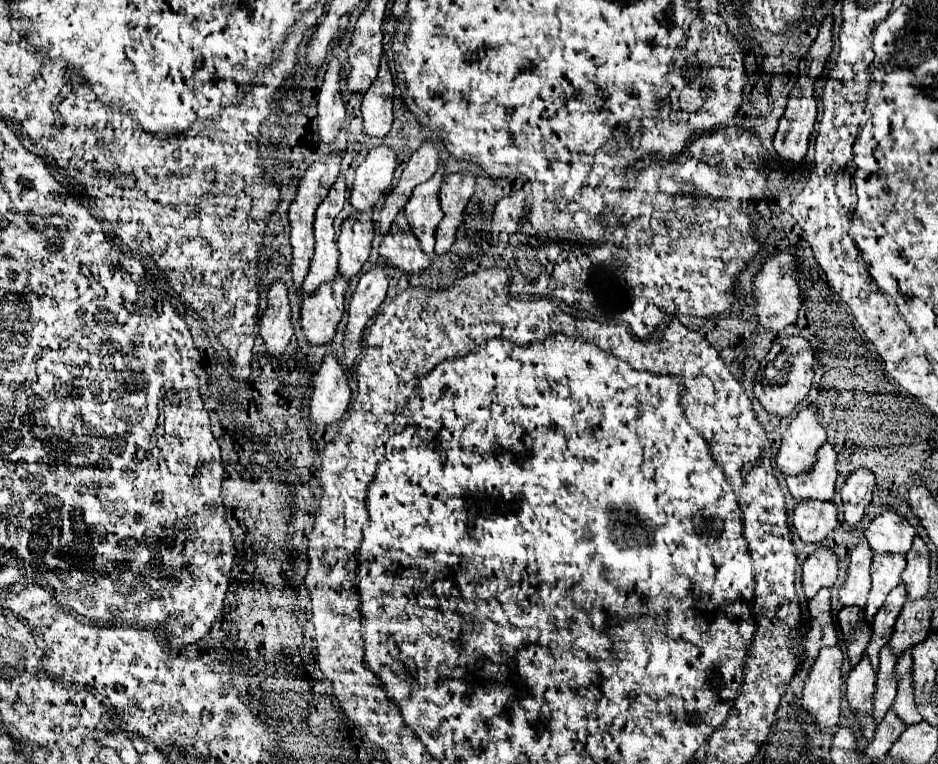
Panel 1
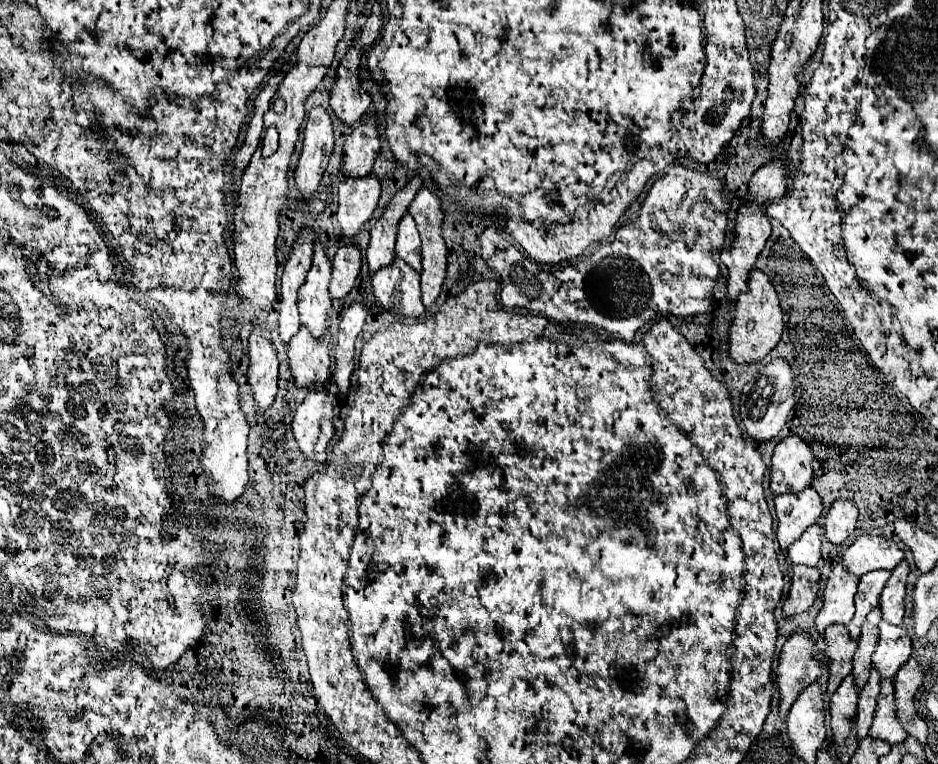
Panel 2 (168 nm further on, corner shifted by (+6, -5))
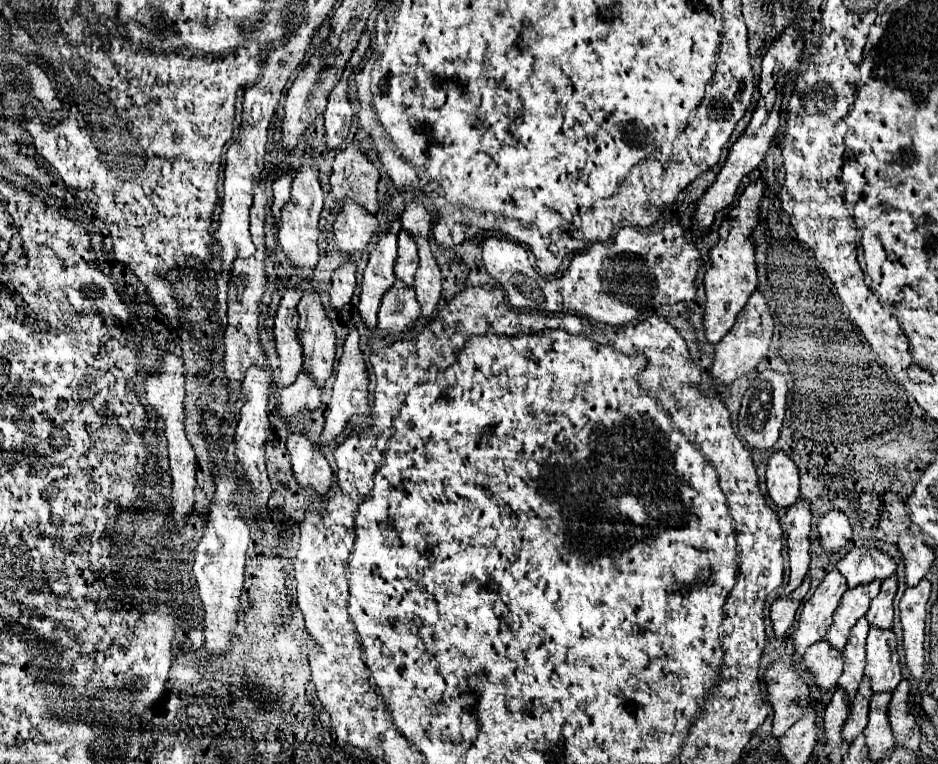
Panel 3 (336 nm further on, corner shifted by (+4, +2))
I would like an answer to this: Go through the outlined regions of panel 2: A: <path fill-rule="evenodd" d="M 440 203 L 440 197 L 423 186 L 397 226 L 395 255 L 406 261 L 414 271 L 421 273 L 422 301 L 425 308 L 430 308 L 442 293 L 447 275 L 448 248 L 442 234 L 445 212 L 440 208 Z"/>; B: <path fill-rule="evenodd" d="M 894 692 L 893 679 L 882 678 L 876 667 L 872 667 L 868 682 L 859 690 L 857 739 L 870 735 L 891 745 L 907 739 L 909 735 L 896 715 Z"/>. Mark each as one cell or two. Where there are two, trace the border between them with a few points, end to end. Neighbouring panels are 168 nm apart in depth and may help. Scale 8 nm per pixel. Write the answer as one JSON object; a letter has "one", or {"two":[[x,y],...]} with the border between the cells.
{"A":{"two":[[409,211],[415,222],[420,240],[421,272]]},"B":{"two":[[883,678],[880,681],[879,697],[875,706],[873,720],[867,732],[868,734]]}}

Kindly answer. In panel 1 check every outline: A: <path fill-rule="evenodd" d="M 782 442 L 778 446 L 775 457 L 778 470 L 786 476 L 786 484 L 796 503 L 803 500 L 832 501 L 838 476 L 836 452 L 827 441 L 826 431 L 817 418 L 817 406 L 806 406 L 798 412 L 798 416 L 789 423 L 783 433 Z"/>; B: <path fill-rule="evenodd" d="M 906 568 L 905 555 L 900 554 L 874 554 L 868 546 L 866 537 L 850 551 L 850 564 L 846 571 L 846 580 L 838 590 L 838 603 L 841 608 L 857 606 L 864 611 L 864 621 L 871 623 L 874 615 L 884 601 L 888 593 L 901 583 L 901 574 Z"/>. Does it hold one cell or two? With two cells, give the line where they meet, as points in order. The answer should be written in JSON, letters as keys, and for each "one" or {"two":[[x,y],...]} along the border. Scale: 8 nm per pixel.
{"A":{"two":[[827,441],[817,451],[816,460],[810,470],[806,473],[789,475],[787,477]]},"B":{"two":[[875,554],[871,558],[869,566],[870,587],[863,608]]}}

